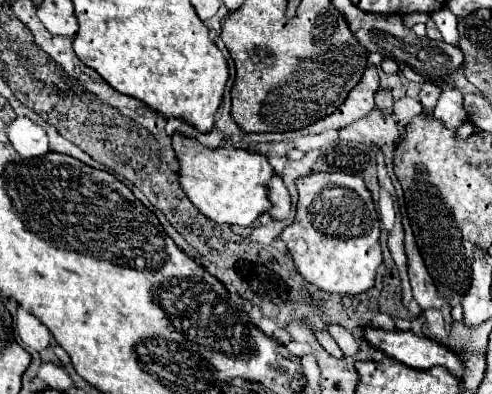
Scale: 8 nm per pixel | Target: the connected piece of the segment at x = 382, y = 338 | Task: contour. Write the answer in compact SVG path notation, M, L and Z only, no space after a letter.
M368 328L364 330L364 338L374 348L382 350L390 358L400 360L410 368L428 370L434 366L442 366L454 376L458 376L460 370L462 370L462 378L466 374L464 360L428 336L416 336L414 332L402 332L402 330L386 332L386 330Z

